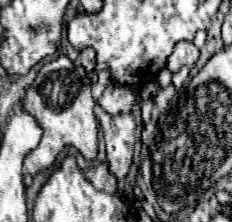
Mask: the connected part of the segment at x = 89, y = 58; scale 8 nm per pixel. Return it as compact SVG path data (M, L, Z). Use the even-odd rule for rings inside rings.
M83 49L83 51L79 51L79 59L81 59L81 65L85 67L85 71L89 73L89 71L93 71L95 69L95 51L93 49Z

